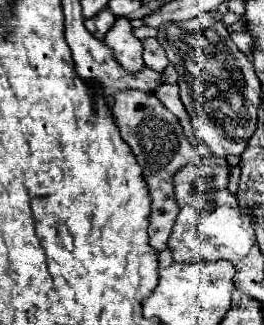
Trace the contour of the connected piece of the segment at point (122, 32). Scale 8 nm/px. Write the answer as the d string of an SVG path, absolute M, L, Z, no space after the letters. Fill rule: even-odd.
M117 17L113 29L105 37L105 45L113 51L115 61L127 71L127 73L137 73L145 67L145 61L141 57L141 41L133 37L129 19Z

